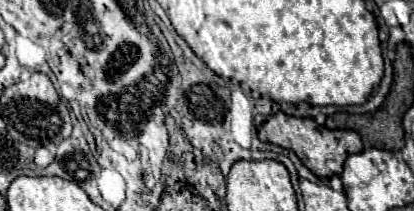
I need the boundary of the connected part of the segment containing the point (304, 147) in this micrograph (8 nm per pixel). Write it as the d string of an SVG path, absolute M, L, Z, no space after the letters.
M283 112L269 116L269 120L259 128L257 134L261 142L271 142L287 150L293 150L299 156L299 160L321 180L329 180L331 176L341 174L347 156L363 150L361 136L353 130L329 130L325 126L319 126L311 118L293 118Z

